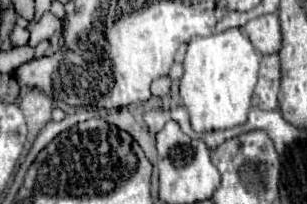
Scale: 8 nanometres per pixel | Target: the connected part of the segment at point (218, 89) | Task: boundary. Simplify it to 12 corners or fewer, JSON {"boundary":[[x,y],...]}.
{"boundary":[[240,28],[188,44],[198,134],[246,122],[262,56]]}

